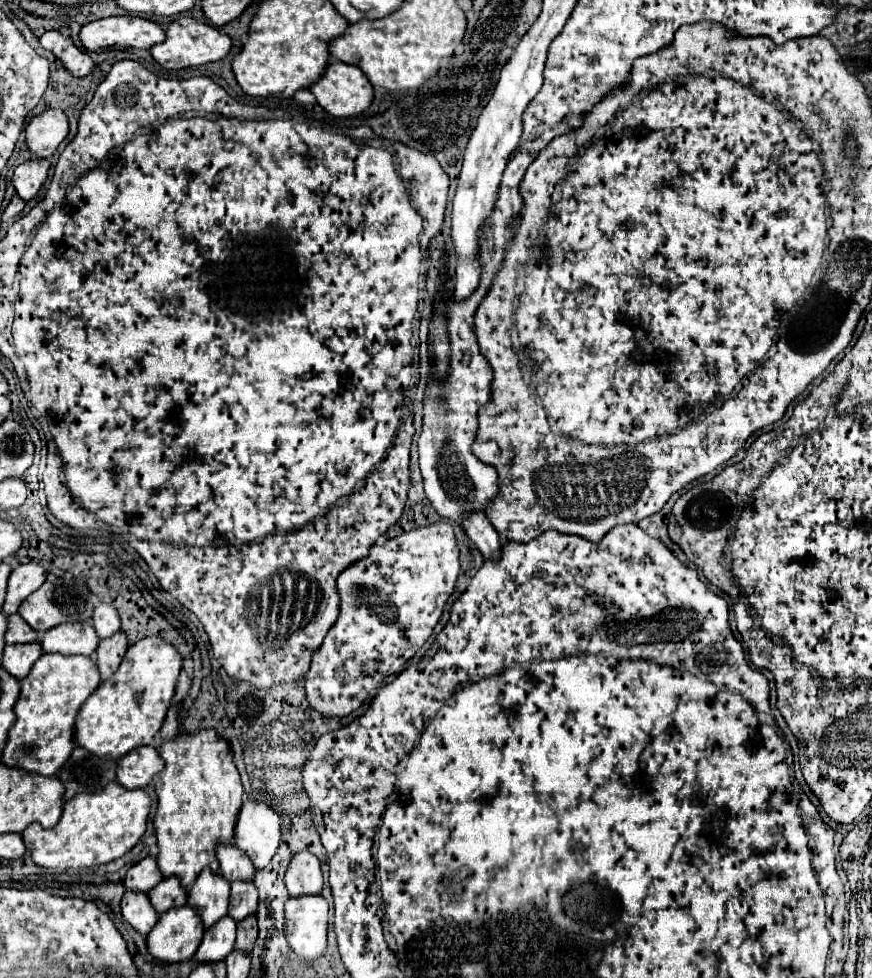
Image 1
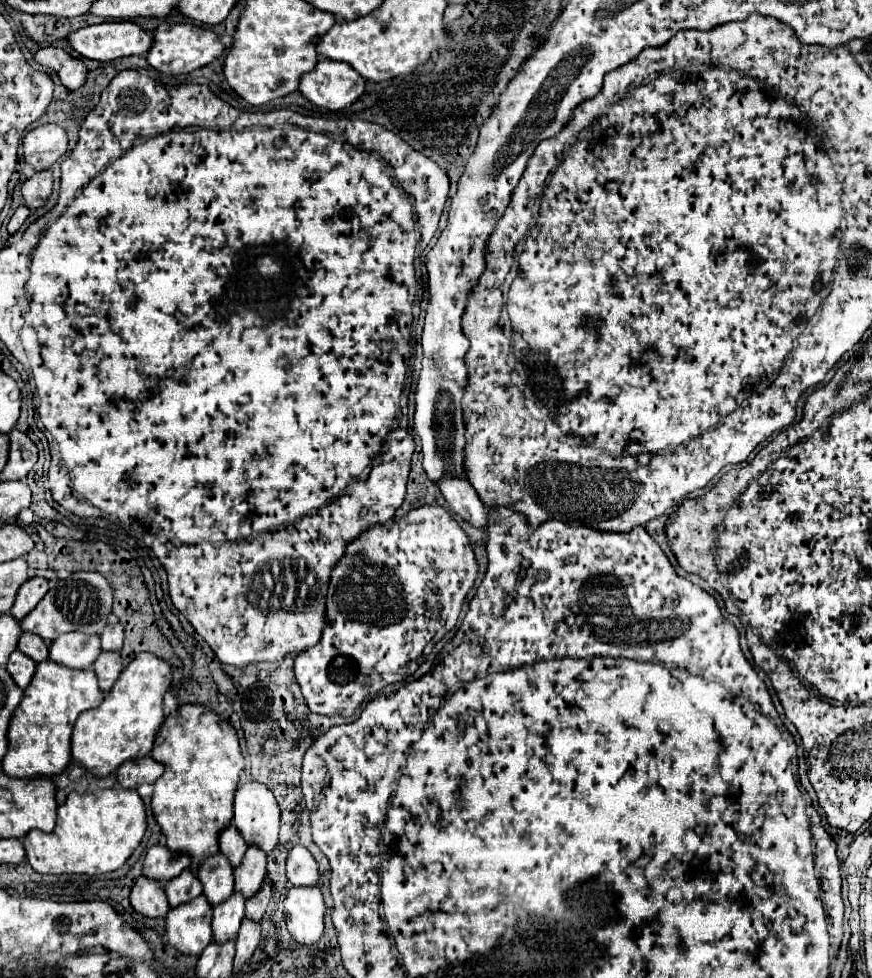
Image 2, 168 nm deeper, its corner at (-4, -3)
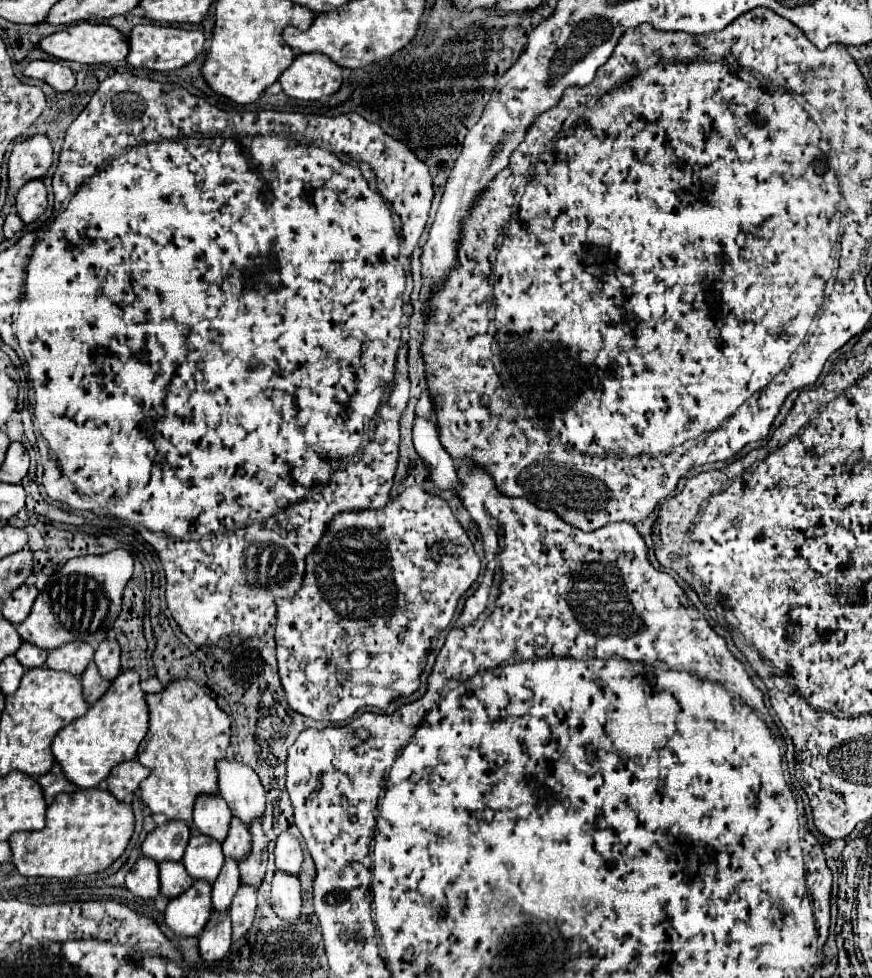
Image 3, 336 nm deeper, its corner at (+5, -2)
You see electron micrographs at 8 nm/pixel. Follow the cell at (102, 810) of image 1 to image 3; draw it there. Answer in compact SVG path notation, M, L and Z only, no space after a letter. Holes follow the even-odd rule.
M80 789L76 793L58 793L54 803L46 813L46 827L40 831L18 831L8 843L12 847L12 861L20 875L26 877L76 877L98 873L110 867L126 849L134 831L134 813L132 807L124 801L118 801L112 793L100 789Z

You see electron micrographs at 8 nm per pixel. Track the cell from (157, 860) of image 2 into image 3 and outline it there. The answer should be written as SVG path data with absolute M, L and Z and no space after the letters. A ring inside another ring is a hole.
M164 823L156 827L142 843L142 855L162 863L162 861L180 861L190 839L190 829L186 825Z

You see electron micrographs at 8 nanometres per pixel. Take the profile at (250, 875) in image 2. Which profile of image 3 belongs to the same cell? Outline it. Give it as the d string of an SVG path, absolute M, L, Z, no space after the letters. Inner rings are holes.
M232 817L230 823L230 833L226 837L226 841L222 843L224 849L224 857L226 859L234 859L234 861L244 861L250 853L250 831L246 829L246 825L242 825L242 821L236 821L236 817Z

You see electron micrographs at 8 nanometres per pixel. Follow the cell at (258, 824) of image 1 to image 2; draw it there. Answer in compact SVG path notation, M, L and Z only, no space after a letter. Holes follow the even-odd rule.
M239 782L235 790L233 824L247 844L257 844L267 854L279 838L279 804L273 792L261 782Z

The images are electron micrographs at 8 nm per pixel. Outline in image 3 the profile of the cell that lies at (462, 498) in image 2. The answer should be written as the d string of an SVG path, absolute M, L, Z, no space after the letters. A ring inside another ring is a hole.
M414 421L414 447L426 465L432 483L442 489L450 491L452 495L458 495L460 491L460 479L458 469L452 457L446 453L446 449L440 445L438 439L438 427L430 425L430 421Z

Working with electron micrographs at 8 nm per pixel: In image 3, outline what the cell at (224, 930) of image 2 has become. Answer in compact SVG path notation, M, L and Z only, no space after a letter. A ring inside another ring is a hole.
M226 861L222 873L218 875L218 881L214 881L212 885L212 911L226 913L238 887L240 887L238 865L234 865L234 861Z

